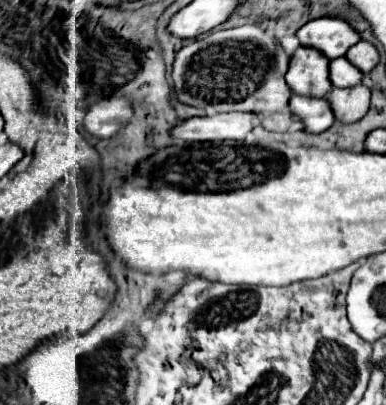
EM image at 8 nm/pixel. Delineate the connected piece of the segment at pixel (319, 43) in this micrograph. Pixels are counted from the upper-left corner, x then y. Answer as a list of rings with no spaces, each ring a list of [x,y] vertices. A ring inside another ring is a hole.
[[[317,18],[307,22],[299,32],[303,46],[321,50],[327,58],[345,56],[345,52],[361,40],[361,34],[341,18]]]

